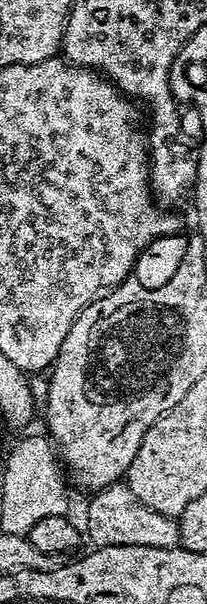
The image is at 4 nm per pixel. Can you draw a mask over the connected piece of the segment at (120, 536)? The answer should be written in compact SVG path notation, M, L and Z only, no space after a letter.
M117 482L108 488L99 489L86 512L84 530L95 547L120 545L144 545L155 548L173 548L179 543L179 523L170 516L158 514L143 506L126 482Z

